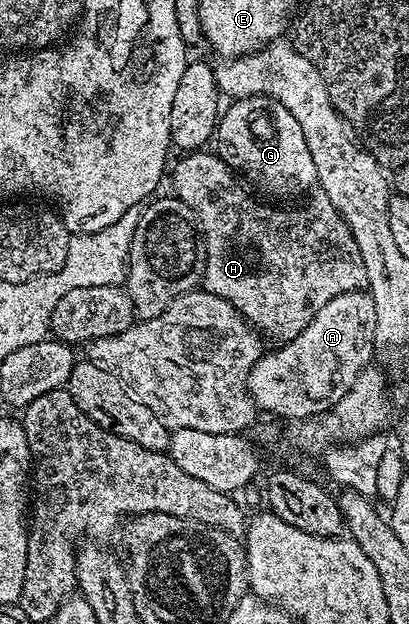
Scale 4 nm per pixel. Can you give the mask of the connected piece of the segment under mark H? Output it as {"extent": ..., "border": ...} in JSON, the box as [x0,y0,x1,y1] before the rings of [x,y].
{"extent":[171,151,365,342],"border":[[[190,151],[171,168],[172,191],[193,211],[199,229],[199,240],[203,245],[204,291],[231,302],[231,306],[235,306],[238,314],[258,333],[277,340],[273,342],[294,340],[307,322],[315,318],[317,311],[331,302],[331,298],[358,291],[365,284],[359,246],[355,246],[344,218],[323,194],[310,195],[310,200],[302,208],[272,208],[269,204],[260,204],[255,197],[249,196],[250,189],[238,179],[233,169],[227,167],[220,156],[207,151]]]}

